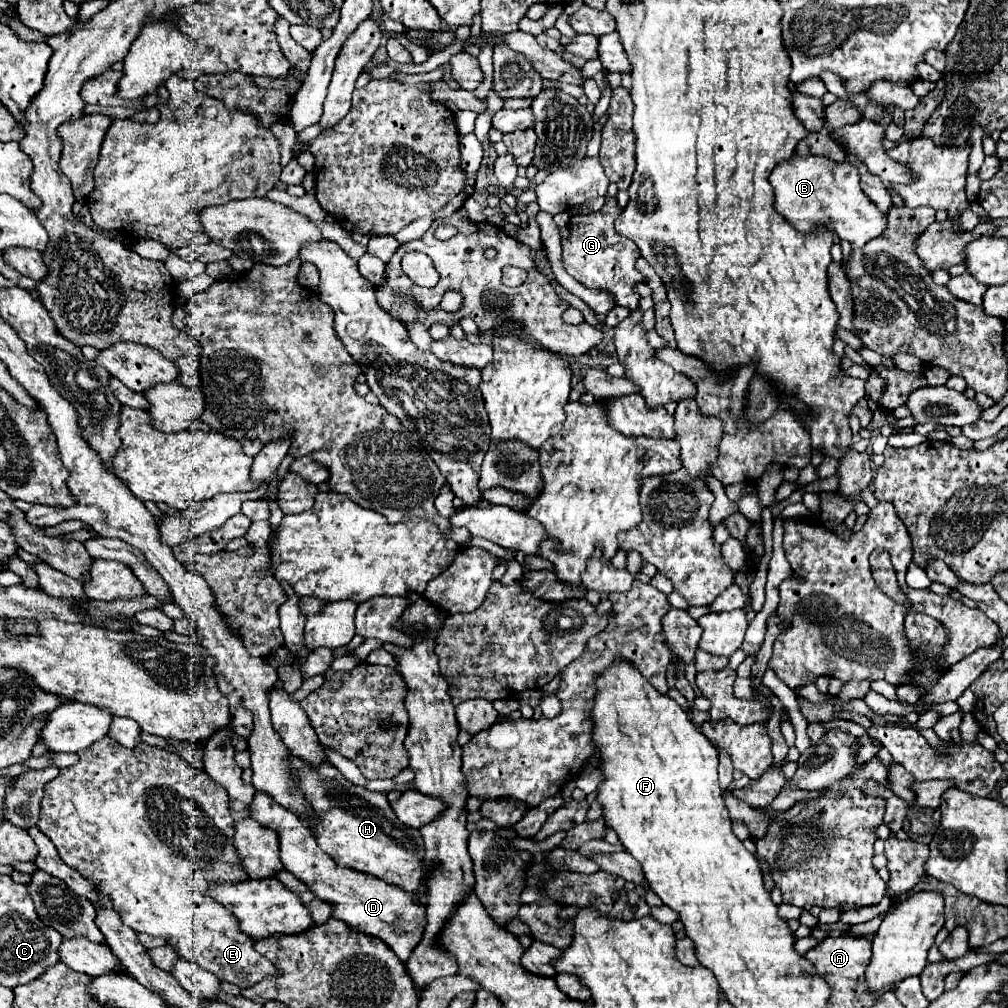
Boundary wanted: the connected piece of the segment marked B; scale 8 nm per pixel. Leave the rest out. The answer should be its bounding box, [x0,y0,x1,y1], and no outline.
[771,156,887,248]

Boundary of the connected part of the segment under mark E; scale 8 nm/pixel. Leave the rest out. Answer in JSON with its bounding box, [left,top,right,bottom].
[37,736,279,988]

